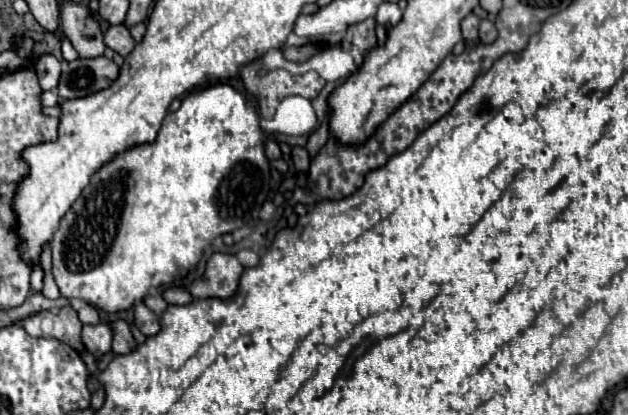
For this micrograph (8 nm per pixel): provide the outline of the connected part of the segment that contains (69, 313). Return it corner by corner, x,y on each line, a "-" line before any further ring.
65,306
59,312
39,312
19,322
19,326
23,326
29,336
57,338
79,353
86,351
81,342
83,324
71,306

